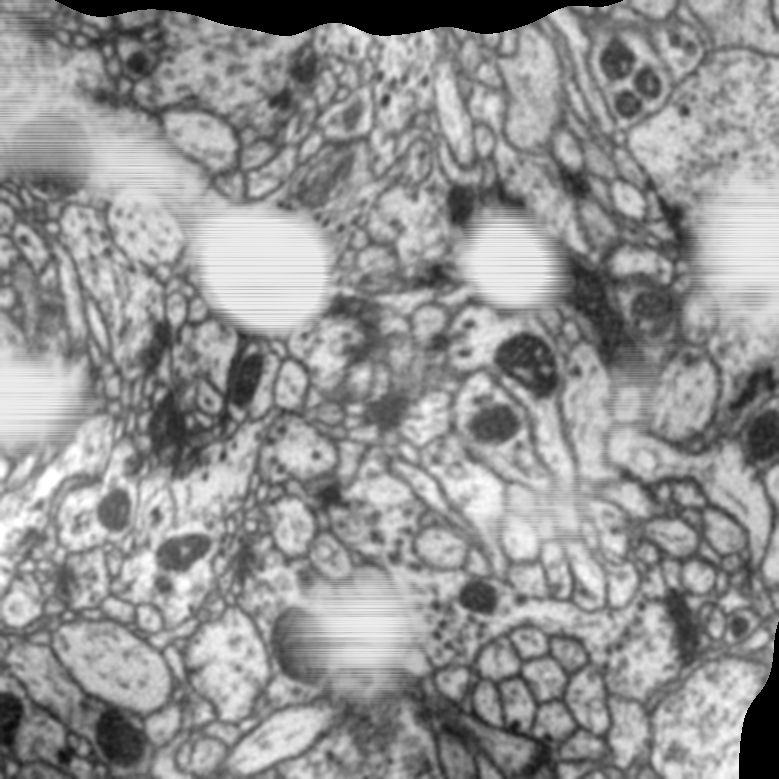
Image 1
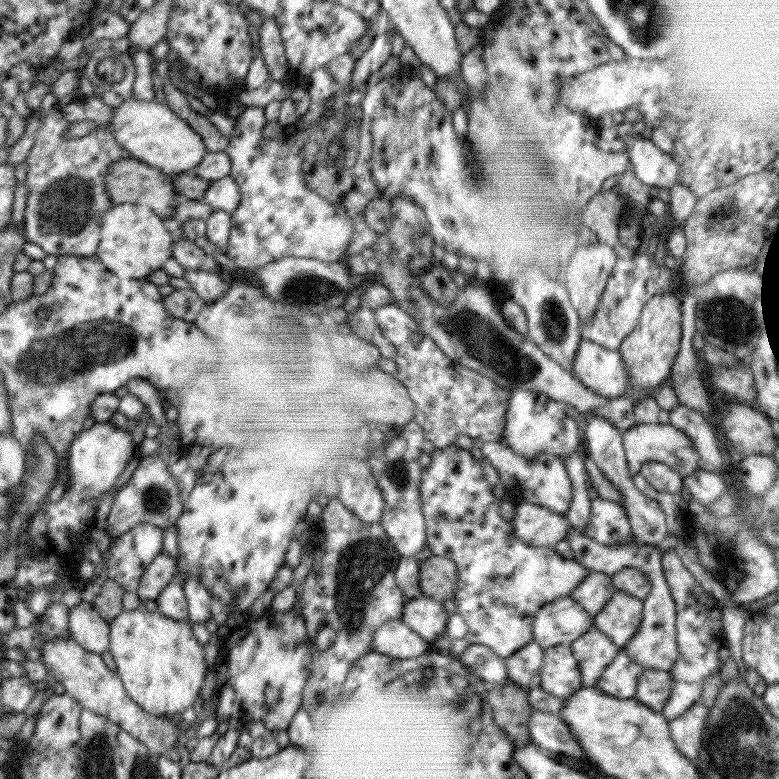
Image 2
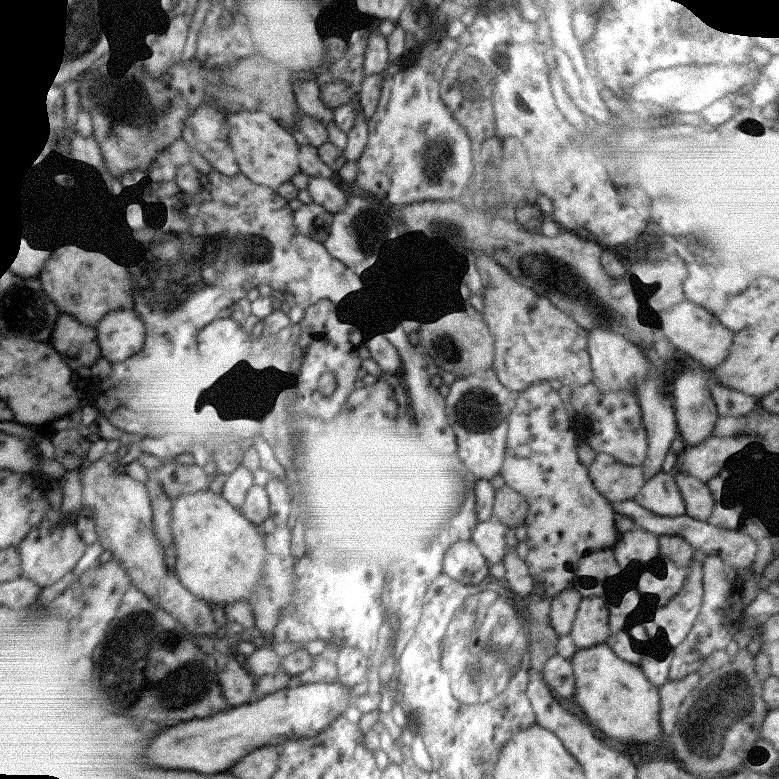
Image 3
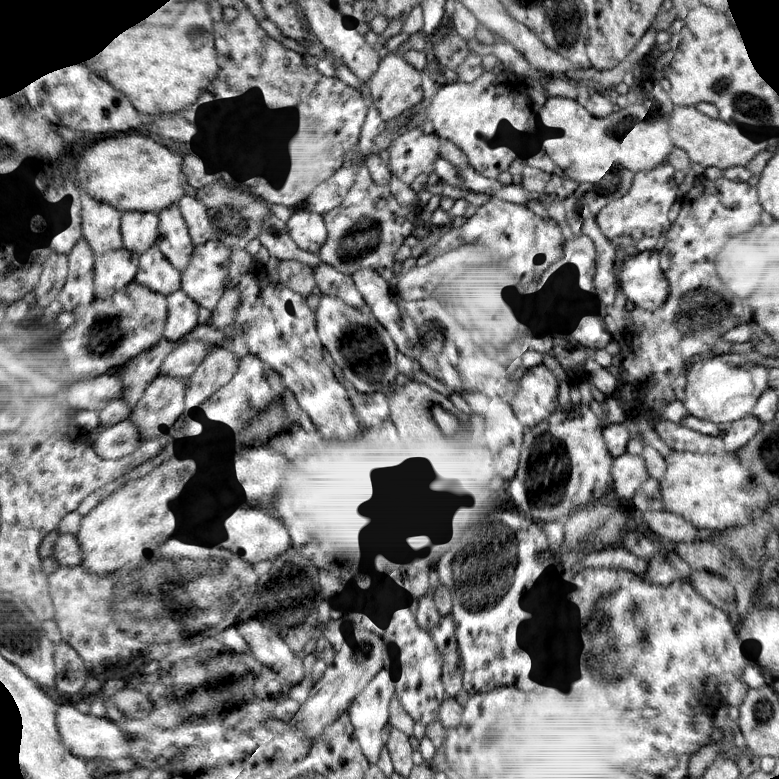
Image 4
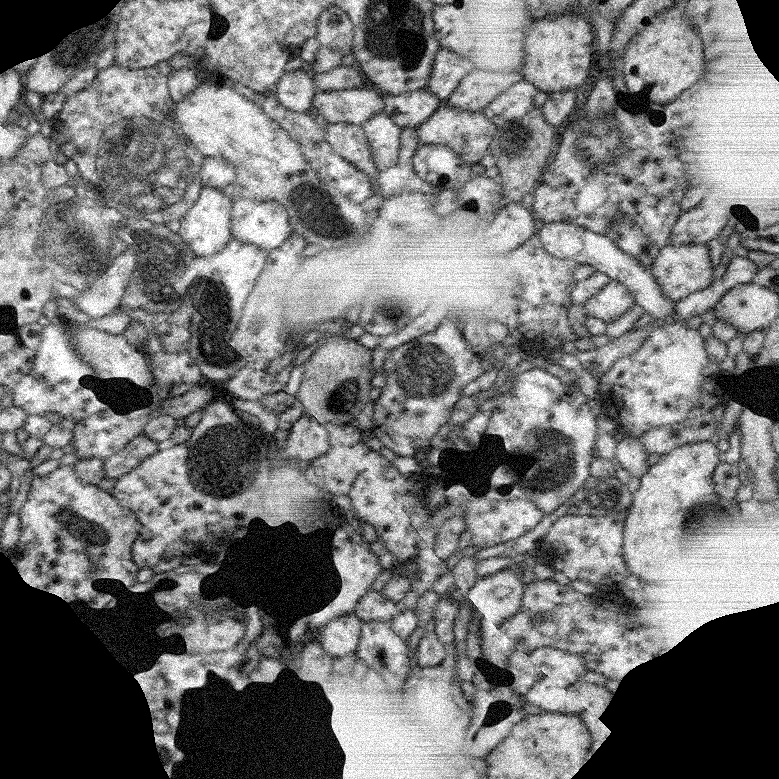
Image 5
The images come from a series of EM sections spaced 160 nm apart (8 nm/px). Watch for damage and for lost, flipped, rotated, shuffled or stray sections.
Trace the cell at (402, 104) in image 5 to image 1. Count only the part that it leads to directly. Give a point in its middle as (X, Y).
(531, 642)

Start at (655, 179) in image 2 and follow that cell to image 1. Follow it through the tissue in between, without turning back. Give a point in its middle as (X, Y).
(629, 201)

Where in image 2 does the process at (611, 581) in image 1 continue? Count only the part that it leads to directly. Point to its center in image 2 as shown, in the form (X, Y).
(682, 524)

